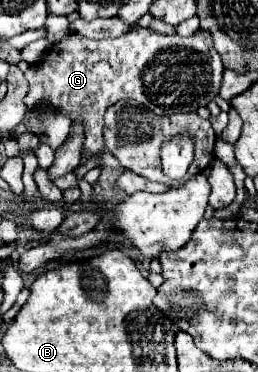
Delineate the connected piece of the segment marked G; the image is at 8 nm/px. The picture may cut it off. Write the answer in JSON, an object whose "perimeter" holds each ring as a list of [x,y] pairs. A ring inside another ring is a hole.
{"perimeter":[[[131,27],[121,37],[99,41],[71,33],[51,47],[43,63],[35,63],[25,71],[29,81],[25,105],[33,111],[39,101],[49,101],[69,119],[81,119],[85,123],[83,153],[85,157],[95,157],[105,147],[101,131],[109,105],[121,99],[135,99],[157,115],[197,111],[219,95],[223,71],[225,67],[213,47],[213,39],[203,29],[191,37],[181,37]]]}

